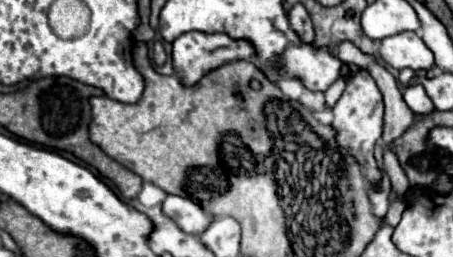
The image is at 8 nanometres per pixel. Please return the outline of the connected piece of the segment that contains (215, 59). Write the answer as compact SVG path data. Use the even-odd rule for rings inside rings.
M190 31L180 35L174 43L172 43L172 67L174 73L180 77L180 83L184 87L192 87L196 85L206 73L232 63L236 59L246 59L246 57L254 57L254 49L250 43L246 41L230 41L230 37L222 35L222 33L200 33L200 31Z

